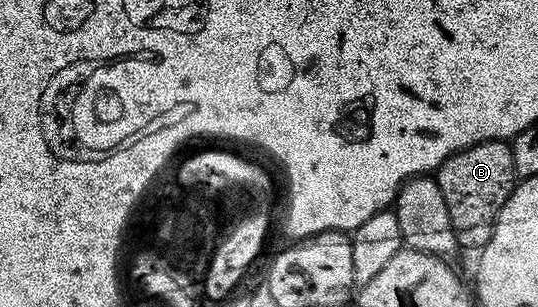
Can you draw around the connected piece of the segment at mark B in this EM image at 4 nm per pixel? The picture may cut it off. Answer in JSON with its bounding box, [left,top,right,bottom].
[435,139,517,248]

